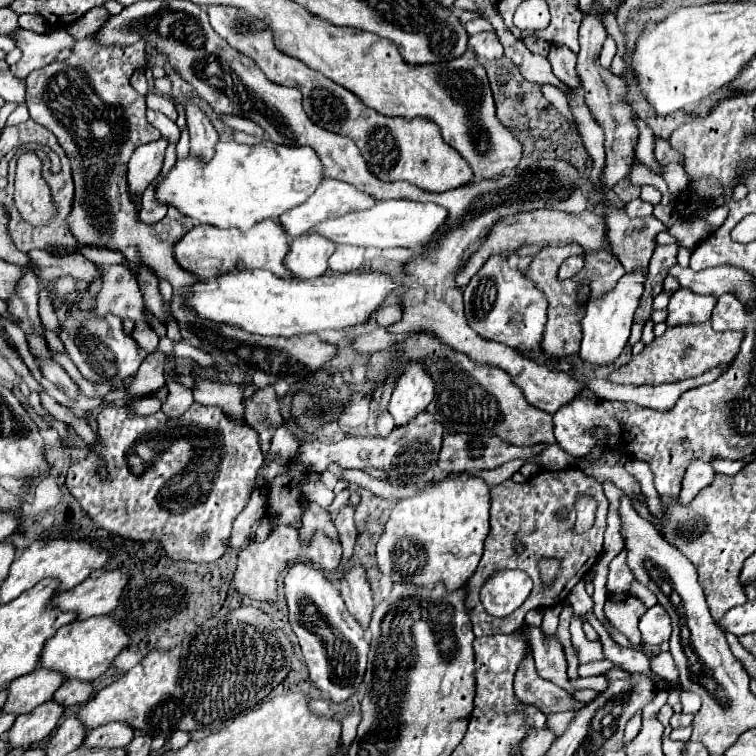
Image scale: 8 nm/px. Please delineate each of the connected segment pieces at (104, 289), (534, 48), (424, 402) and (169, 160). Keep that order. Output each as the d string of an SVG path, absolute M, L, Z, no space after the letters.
M110 265L104 269L102 287L96 293L96 313L112 313L122 319L128 317L132 321L148 323L150 313L146 311L138 281L130 269L122 265Z
M527 36L525 37L524 42L532 53L542 55L543 57L548 56L550 45L548 45L546 41L542 41L539 37Z
M412 363L404 369L400 379L396 381L390 407L396 425L408 423L420 411L428 407L434 397L434 381L428 377L428 371L420 363Z
M169 144L165 152L165 158L160 175L164 176L165 174L167 174L173 168L176 161L177 161L176 144Z

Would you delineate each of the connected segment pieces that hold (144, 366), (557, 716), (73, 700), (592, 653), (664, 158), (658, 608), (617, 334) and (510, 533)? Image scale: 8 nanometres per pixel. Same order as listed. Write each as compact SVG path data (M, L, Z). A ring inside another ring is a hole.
M159 351L147 356L140 365L136 378L125 388L131 395L132 400L139 395L158 390L165 385L164 362L165 354Z
M566 711L566 713L550 713L548 715L548 729L552 733L560 735L560 733L564 733L566 725L570 723L570 719L572 719L572 713L570 711Z
M64 681L60 685L60 689L54 693L52 701L56 701L62 707L70 707L70 705L80 705L86 703L92 695L92 685L90 683L82 683L82 681Z
M578 615L572 617L570 623L571 641L577 651L580 664L587 664L591 661L600 661L604 659L602 643L599 641L588 641L584 631L582 631L582 621Z
M661 138L655 139L654 157L656 157L656 161L660 161L660 163L676 161L676 153L672 153L672 147L668 145L668 141Z
M656 603L642 615L640 633L642 633L642 643L652 647L658 647L660 643L668 641L668 637L672 635L672 625L668 621L668 613L664 613L664 607L660 603Z
M646 271L626 273L608 295L604 295L600 299L592 299L588 303L586 317L582 319L584 337L582 337L582 345L580 345L580 351L578 351L578 357L582 361L586 361L594 367L608 367L608 365L616 363L616 359L624 351L628 337L630 337L632 317L634 317L634 311L638 307L638 299L644 291L642 289L644 277L646 277Z
M566 467L560 471L540 471L538 475L530 477L524 483L516 483L512 479L506 479L500 485L494 485L490 489L492 493L492 515L490 515L490 535L486 537L484 543L484 555L480 559L478 569L474 575L466 581L466 611L472 621L474 635L496 635L496 633L514 633L516 629L522 627L524 615L530 609L546 609L552 605L562 605L566 597L570 595L572 587L588 573L588 559L598 559L602 551L602 537L604 537L604 517L608 513L608 499L602 493L600 483L586 475L578 467ZM578 493L588 493L598 501L598 511L596 511L596 521L594 527L582 535L574 535L570 531L572 523L568 519L560 519L560 511L568 511L568 517L574 517L572 505ZM540 557L556 557L562 563L562 571L556 579L556 583L548 589L542 587L540 575L538 575L538 559ZM496 569L520 569L526 571L533 581L530 597L508 617L490 617L486 611L482 611L482 603L478 597L478 591L482 583L496 571Z

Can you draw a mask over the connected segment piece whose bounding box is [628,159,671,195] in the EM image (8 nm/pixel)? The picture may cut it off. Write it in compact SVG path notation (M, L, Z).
M636 159L636 165L632 165L632 169L630 169L628 181L635 186L652 185L660 190L662 195L671 193L664 179L656 175L656 173L652 173L652 171L650 171L644 163L640 163L638 159Z

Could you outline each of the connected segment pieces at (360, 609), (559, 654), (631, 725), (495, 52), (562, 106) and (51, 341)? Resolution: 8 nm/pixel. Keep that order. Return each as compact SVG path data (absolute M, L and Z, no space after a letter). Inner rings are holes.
M362 567L346 569L342 579L340 579L340 595L344 597L344 603L352 617L362 625L362 629L368 629L374 601L372 601L372 591L366 581L366 573Z
M526 627L524 629L524 637L532 645L532 649L534 649L536 673L542 679L552 681L558 687L562 687L562 689L572 693L574 687L570 687L570 683L568 683L566 657L564 657L562 645L554 637L544 637L538 627Z
M638 711L626 725L624 731L624 744L628 744L639 733L642 720L642 711Z
M478 33L470 37L470 47L476 51L480 59L500 59L502 57L502 45L498 41L496 33Z
M542 84L541 91L547 101L561 114L566 115L569 122L572 124L572 127L578 127L576 125L572 112L569 108L566 95L563 92L560 92L558 88L550 84Z
M44 327L44 335L46 337L50 349L52 349L54 353L62 353L62 355L66 355L66 353L64 353L64 345L59 339L57 333L54 333L54 331L51 331Z

